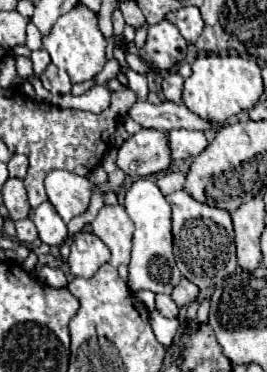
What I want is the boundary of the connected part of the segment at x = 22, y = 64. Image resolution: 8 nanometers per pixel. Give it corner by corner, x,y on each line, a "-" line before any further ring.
18,56
16,57
16,70
18,70
18,76
20,78
30,78
33,75
32,61
28,57

